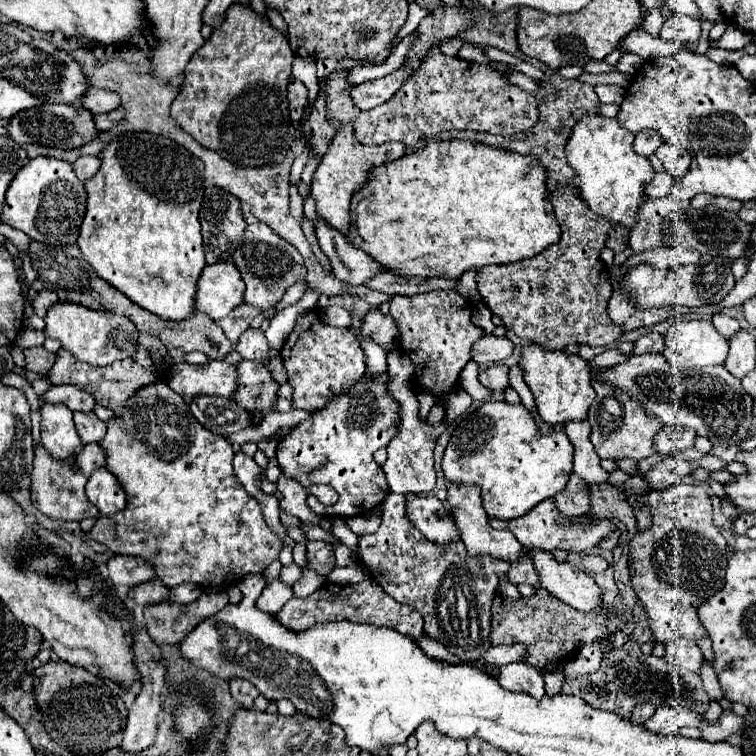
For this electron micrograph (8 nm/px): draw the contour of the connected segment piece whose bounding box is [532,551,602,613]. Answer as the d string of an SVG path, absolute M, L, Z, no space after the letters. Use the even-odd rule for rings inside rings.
M532 551L532 561L542 587L566 605L586 613L602 607L602 589L586 571L568 563L556 563L548 551Z

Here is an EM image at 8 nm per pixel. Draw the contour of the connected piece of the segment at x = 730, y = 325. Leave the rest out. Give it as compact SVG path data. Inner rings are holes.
M718 313L712 317L712 325L716 327L716 331L724 337L724 339L730 339L734 337L738 331L740 331L740 325L734 317L730 317L728 313Z

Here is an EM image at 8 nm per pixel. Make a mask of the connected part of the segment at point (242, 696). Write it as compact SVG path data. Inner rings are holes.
M234 679L234 681L230 681L230 693L232 693L234 701L238 701L244 709L250 709L252 703L254 703L254 699L260 695L260 693L256 691L256 687L254 687L252 683L244 681L244 679Z

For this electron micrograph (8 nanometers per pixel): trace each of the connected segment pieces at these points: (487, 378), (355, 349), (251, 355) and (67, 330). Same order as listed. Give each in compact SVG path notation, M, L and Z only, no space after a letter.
M492 365L478 375L478 381L490 391L504 391L508 387L508 367Z
M306 309L296 317L296 325L286 339L280 357L288 371L288 383L294 389L292 405L298 409L322 409L332 397L346 393L348 387L360 381L366 371L364 351L354 339L354 333L346 327L328 325L322 319L320 309Z
M248 329L242 333L236 351L240 353L242 359L250 359L250 361L268 361L268 343L266 337L260 329Z
M56 303L46 315L46 337L62 343L62 349L74 353L76 361L106 367L114 361L132 357L138 347L138 329L124 317L114 317L102 311L92 311L74 303Z

